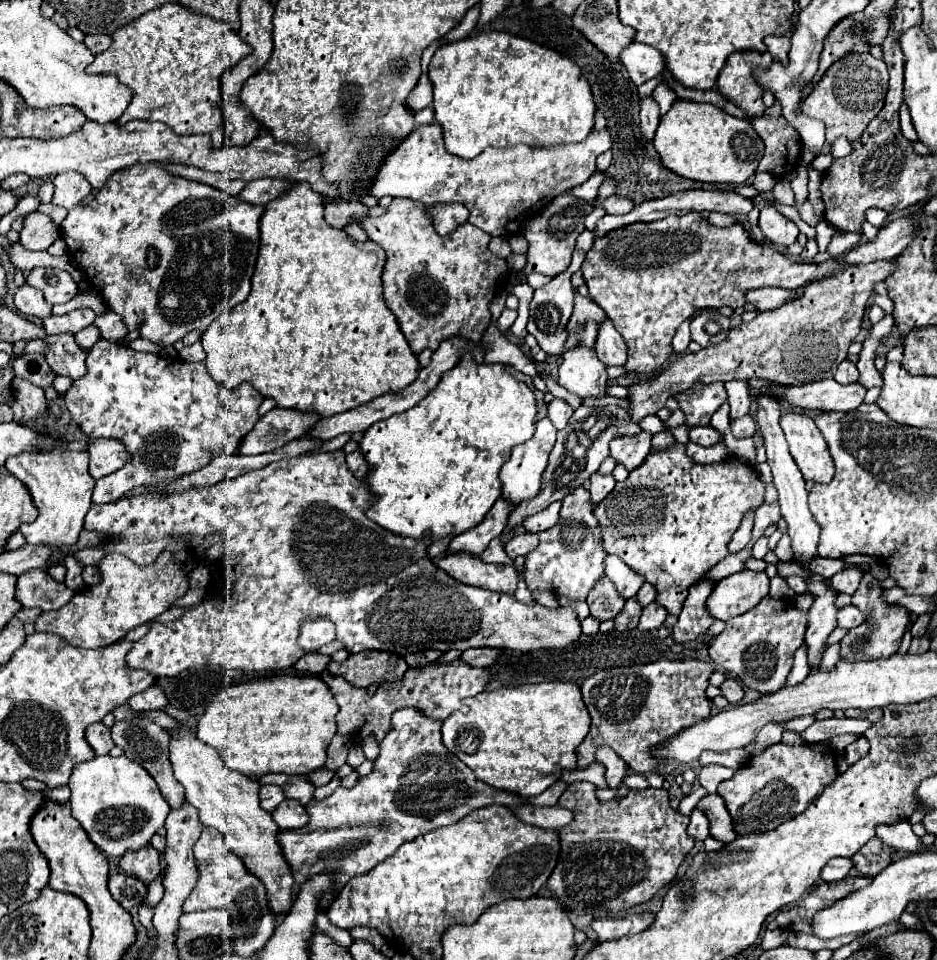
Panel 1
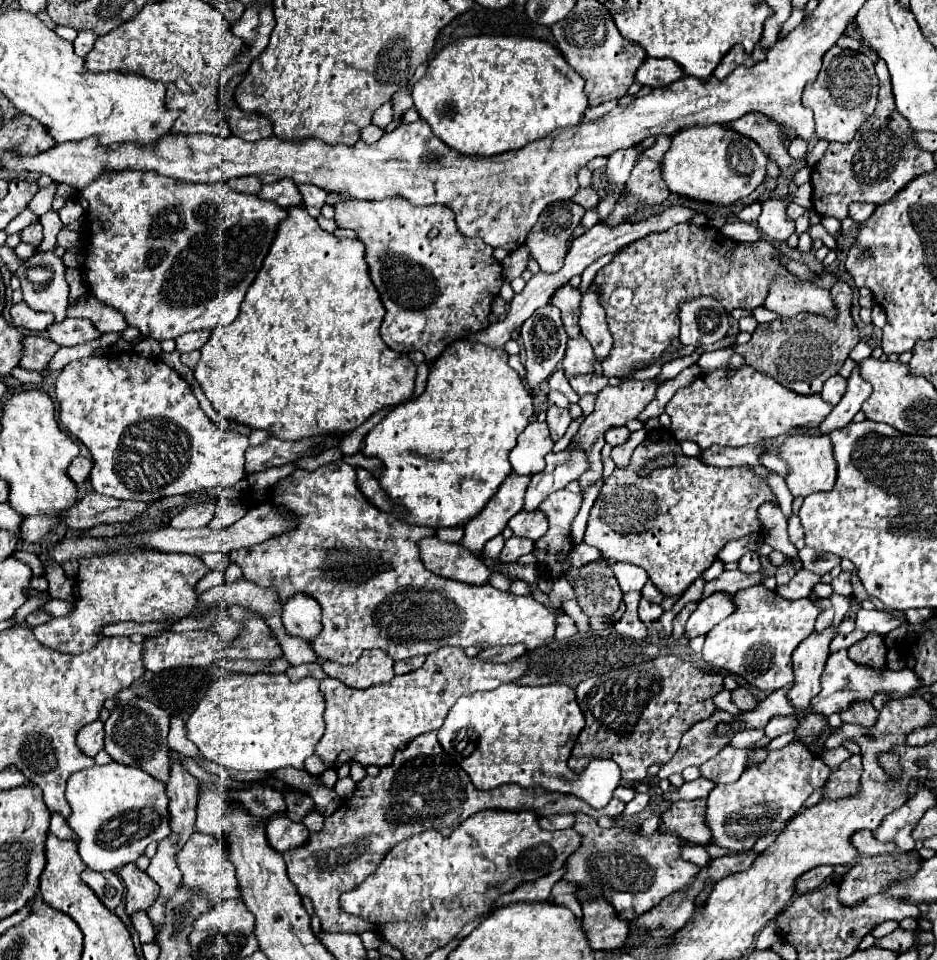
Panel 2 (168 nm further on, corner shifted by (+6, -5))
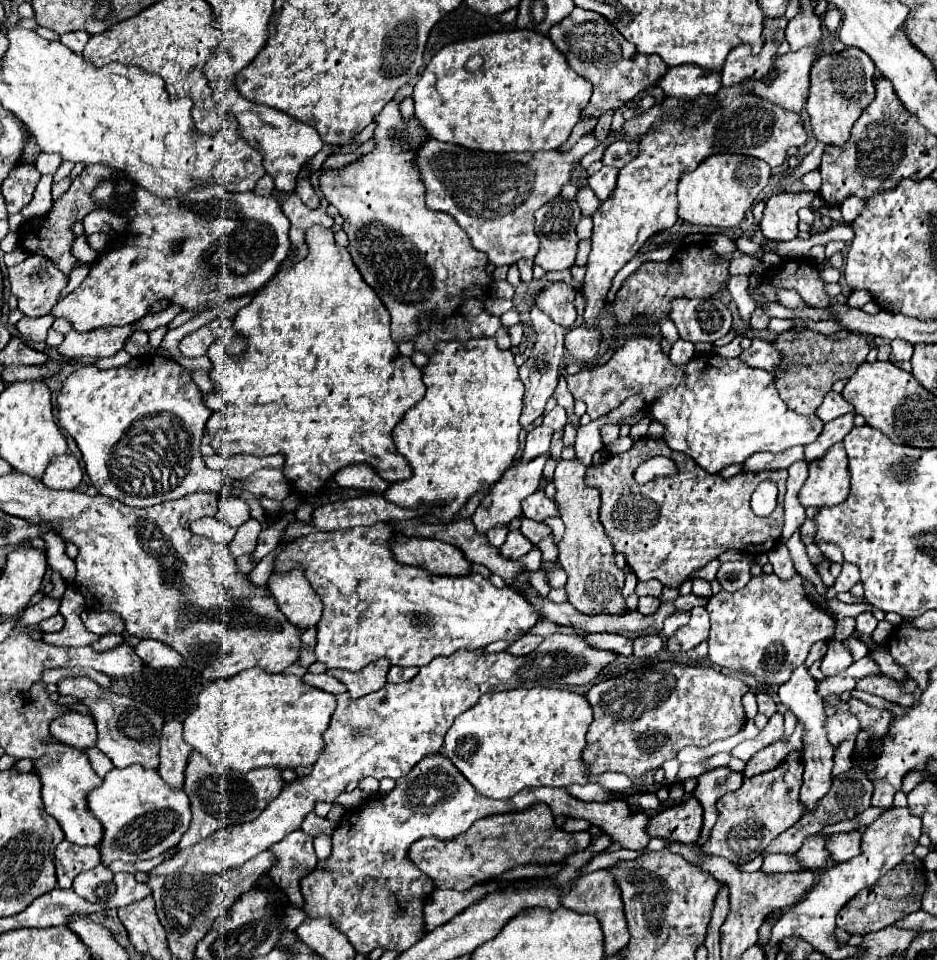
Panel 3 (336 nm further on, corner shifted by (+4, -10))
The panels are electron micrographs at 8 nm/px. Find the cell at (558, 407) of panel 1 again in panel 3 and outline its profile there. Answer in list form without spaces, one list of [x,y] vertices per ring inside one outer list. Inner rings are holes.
[[[555,407],[553,411],[549,411],[545,417],[543,417],[543,425],[549,425],[551,429],[563,429],[567,423],[567,411],[563,407]]]

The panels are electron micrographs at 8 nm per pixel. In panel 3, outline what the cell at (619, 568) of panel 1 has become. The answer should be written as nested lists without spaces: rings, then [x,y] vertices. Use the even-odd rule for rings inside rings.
[[[649,579],[649,581],[639,581],[637,583],[637,587],[635,587],[635,595],[653,595],[653,597],[659,597],[661,595],[661,589],[663,589],[663,585],[659,583],[659,581],[653,581],[653,579]]]

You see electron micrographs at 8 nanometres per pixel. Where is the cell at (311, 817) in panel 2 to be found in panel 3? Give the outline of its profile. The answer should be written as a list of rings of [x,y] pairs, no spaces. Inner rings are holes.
[[[319,833],[315,837],[315,851],[319,859],[327,859],[331,855],[331,837],[327,833]]]

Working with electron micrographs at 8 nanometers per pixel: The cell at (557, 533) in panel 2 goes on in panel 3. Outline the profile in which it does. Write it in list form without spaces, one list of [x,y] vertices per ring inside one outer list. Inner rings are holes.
[[[535,491],[523,503],[523,515],[533,521],[545,521],[547,517],[559,517],[559,507],[553,499],[545,497],[543,491]]]

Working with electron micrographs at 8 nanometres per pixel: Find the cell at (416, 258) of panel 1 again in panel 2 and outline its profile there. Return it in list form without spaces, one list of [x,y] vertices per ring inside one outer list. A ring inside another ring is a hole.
[[[341,196],[333,208],[337,226],[355,230],[357,238],[365,244],[365,262],[387,310],[381,336],[391,350],[405,354],[419,350],[425,354],[427,362],[431,362],[445,350],[447,344],[467,338],[469,334],[489,326],[487,316],[491,314],[491,302],[503,284],[501,264],[493,258],[493,248],[487,246],[481,238],[469,238],[459,232],[455,216],[447,206],[415,206],[403,196],[383,198],[379,202]]]

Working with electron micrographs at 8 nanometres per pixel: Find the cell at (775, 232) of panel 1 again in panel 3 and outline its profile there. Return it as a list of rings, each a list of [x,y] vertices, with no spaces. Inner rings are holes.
[[[777,193],[773,195],[763,211],[763,219],[759,223],[765,239],[773,241],[791,241],[797,237],[797,211],[803,207],[811,207],[815,193]]]

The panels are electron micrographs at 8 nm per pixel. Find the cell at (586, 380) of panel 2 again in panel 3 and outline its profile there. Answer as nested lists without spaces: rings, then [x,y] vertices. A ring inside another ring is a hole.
[[[633,337],[629,339],[619,351],[613,353],[613,357],[601,365],[591,369],[581,369],[575,375],[567,377],[569,391],[575,399],[583,401],[587,405],[587,415],[597,419],[611,409],[619,407],[629,395],[641,393],[645,399],[645,407],[625,423],[633,425],[643,415],[661,421],[665,425],[663,439],[673,451],[681,451],[689,455],[699,467],[703,467],[709,473],[719,473],[727,465],[743,463],[749,455],[757,451],[771,451],[779,453],[795,445],[807,445],[817,439],[817,435],[823,431],[823,421],[817,415],[799,415],[797,411],[789,409],[787,403],[779,397],[773,379],[763,369],[753,369],[741,359],[723,359],[719,355],[695,355],[691,363],[687,365],[673,365],[669,357],[661,351],[661,345],[651,337]]]

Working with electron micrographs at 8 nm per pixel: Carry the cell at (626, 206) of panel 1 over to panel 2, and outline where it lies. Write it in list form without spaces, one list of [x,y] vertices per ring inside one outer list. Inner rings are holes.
[[[579,188],[571,200],[573,200],[575,204],[581,204],[585,210],[589,210],[589,208],[595,208],[595,206],[597,206],[599,196],[595,194],[593,188]]]

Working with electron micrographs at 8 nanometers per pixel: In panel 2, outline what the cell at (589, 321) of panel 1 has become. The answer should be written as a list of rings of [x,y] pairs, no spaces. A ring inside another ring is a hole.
[[[563,284],[563,288],[555,290],[555,294],[551,296],[551,304],[557,306],[561,310],[561,318],[563,318],[563,326],[569,338],[575,338],[575,334],[579,336],[579,302],[581,302],[581,292],[577,288],[573,288],[571,284]]]

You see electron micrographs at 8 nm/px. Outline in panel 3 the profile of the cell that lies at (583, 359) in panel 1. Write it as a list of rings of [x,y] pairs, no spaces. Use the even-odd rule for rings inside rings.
[[[577,325],[567,331],[565,335],[565,347],[575,357],[577,363],[589,363],[599,353],[599,339],[583,325]]]

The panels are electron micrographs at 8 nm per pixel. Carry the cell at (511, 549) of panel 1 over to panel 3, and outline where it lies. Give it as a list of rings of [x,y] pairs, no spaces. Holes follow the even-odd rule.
[[[511,531],[507,535],[507,541],[499,547],[499,553],[505,557],[505,559],[519,559],[521,555],[529,553],[531,549],[531,541],[521,533],[521,531]]]

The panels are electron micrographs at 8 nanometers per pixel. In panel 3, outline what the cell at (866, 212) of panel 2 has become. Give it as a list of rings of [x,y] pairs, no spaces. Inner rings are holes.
[[[847,197],[847,199],[841,203],[841,213],[843,213],[845,223],[855,221],[855,219],[861,215],[861,209],[863,209],[863,207],[865,207],[865,201],[863,201],[863,199]]]

